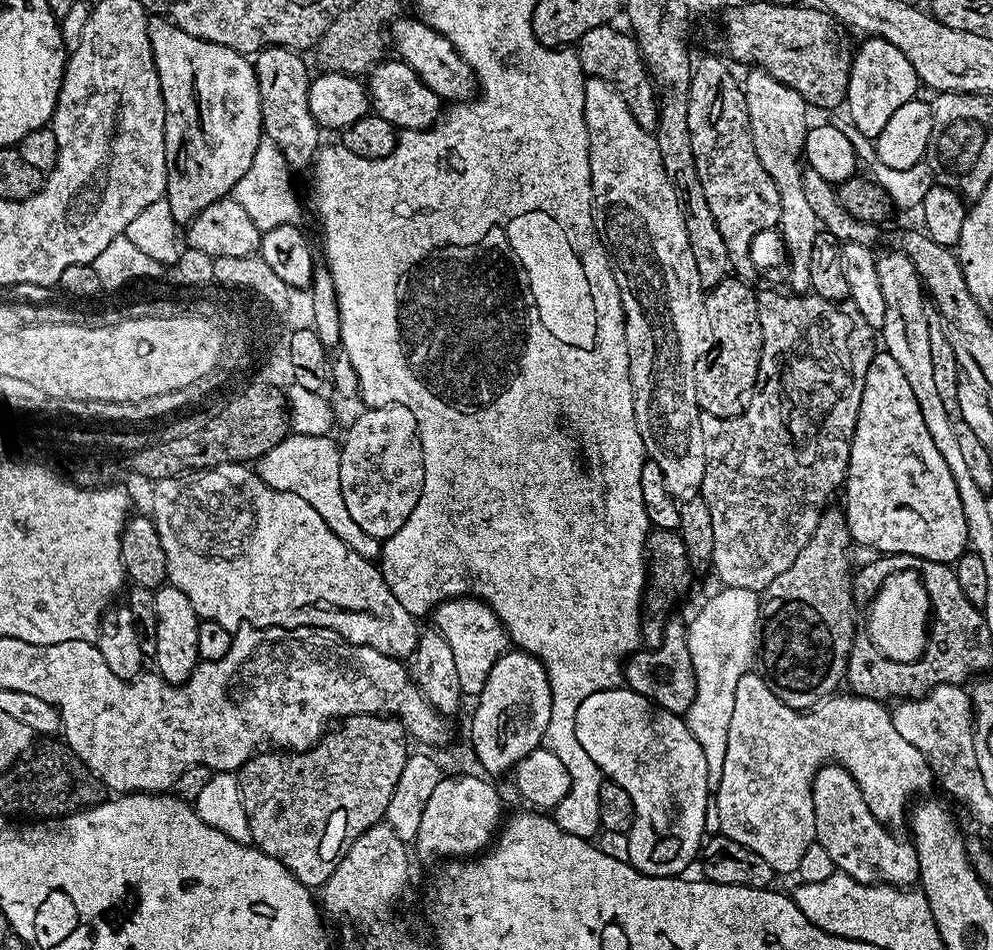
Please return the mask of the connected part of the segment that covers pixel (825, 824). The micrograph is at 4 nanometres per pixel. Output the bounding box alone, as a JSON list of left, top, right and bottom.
[812,762,920,886]

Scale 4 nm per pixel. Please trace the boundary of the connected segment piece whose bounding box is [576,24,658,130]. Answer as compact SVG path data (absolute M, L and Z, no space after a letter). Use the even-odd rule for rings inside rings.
M603 24L580 36L576 42L580 68L589 77L600 77L614 84L626 106L630 106L630 114L634 114L638 126L652 130L656 126L658 93L648 75L640 48L636 45L636 37L624 32L616 29L615 25Z

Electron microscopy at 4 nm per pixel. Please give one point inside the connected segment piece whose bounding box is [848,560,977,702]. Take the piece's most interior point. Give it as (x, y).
(952, 607)

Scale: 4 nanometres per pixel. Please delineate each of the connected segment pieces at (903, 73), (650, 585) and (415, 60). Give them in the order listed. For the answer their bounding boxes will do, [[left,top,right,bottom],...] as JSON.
[[846,36,918,138],[640,528,694,649],[386,14,478,102]]

